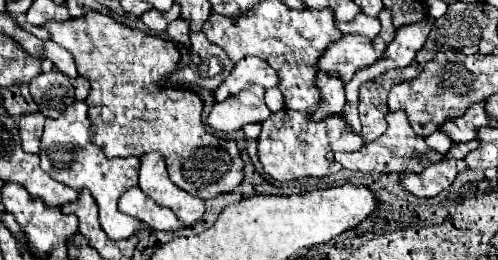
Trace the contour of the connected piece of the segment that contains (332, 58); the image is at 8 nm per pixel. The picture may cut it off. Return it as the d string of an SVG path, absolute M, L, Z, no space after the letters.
M344 35L324 49L324 55L318 57L318 69L336 75L344 83L352 79L352 75L366 65L372 65L384 57L382 53L374 53L372 41L362 35Z

